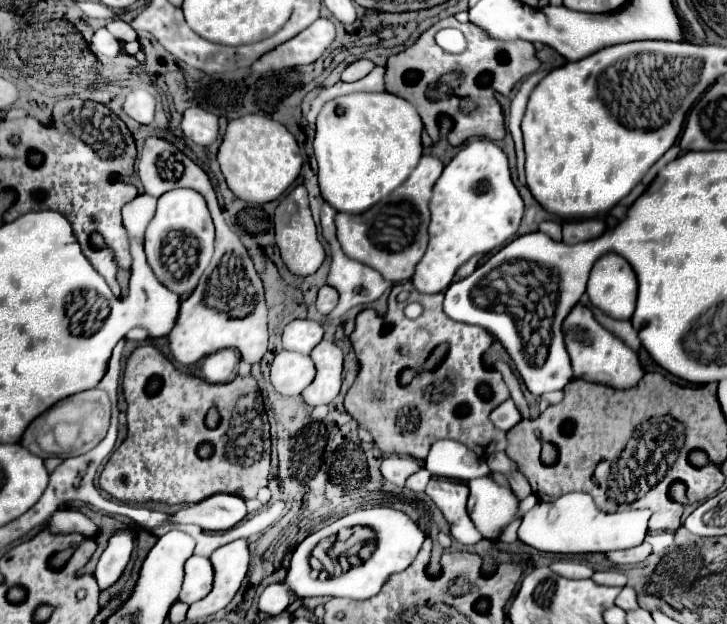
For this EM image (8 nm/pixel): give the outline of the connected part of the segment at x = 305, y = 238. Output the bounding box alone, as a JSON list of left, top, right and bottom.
[274,185,326,277]

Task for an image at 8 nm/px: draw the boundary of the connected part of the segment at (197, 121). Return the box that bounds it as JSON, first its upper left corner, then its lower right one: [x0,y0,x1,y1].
[182,107,218,145]

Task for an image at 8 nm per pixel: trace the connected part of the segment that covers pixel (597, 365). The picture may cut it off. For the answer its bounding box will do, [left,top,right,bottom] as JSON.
[562,303,644,389]

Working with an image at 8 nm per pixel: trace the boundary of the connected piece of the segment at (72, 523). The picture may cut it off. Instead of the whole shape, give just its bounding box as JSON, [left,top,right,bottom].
[46,509,96,537]

